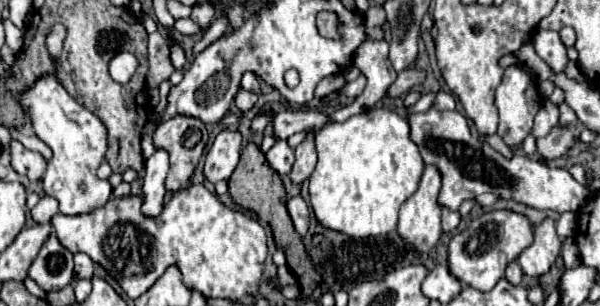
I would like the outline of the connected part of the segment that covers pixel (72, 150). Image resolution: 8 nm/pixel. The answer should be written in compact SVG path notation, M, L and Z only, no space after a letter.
M56 71L42 75L26 91L20 91L18 101L30 115L34 135L52 151L52 157L46 161L42 187L46 195L58 199L60 213L80 215L102 207L112 195L110 183L96 177L96 169L104 161L108 145L108 133L102 121L62 87Z

